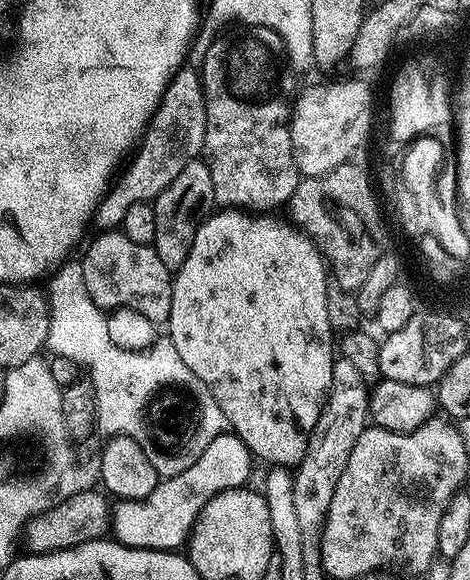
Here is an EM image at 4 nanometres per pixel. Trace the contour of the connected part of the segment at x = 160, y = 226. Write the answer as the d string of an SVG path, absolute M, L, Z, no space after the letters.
M204 158L192 159L183 169L179 169L179 177L163 189L156 199L152 200L155 209L155 241L153 246L159 253L159 261L167 265L171 273L176 273L187 261L187 253L191 253L191 245L195 241L195 233L201 220L214 210L213 190L211 189L211 169L207 169Z

